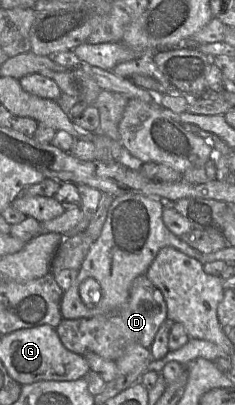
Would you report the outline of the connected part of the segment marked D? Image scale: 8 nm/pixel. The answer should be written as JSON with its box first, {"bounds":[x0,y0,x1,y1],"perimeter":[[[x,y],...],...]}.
{"bounds":[55,274,167,361],"perimeter":[[[144,274],[132,282],[128,300],[118,310],[93,318],[63,318],[55,329],[69,351],[79,355],[93,352],[116,361],[130,344],[138,343],[150,349],[158,329],[167,318],[167,306],[161,291]]]}

